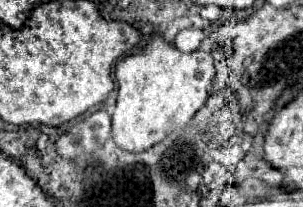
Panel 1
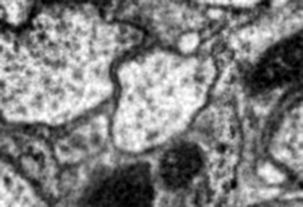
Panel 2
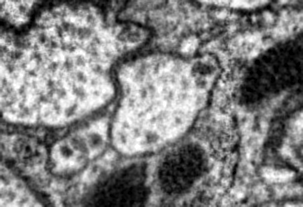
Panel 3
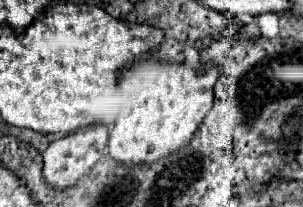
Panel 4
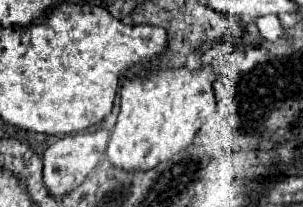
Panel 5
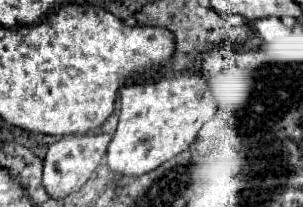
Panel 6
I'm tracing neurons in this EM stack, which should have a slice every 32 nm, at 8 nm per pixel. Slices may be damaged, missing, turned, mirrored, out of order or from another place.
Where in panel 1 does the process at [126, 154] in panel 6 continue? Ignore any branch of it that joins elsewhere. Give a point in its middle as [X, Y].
[160, 90]

